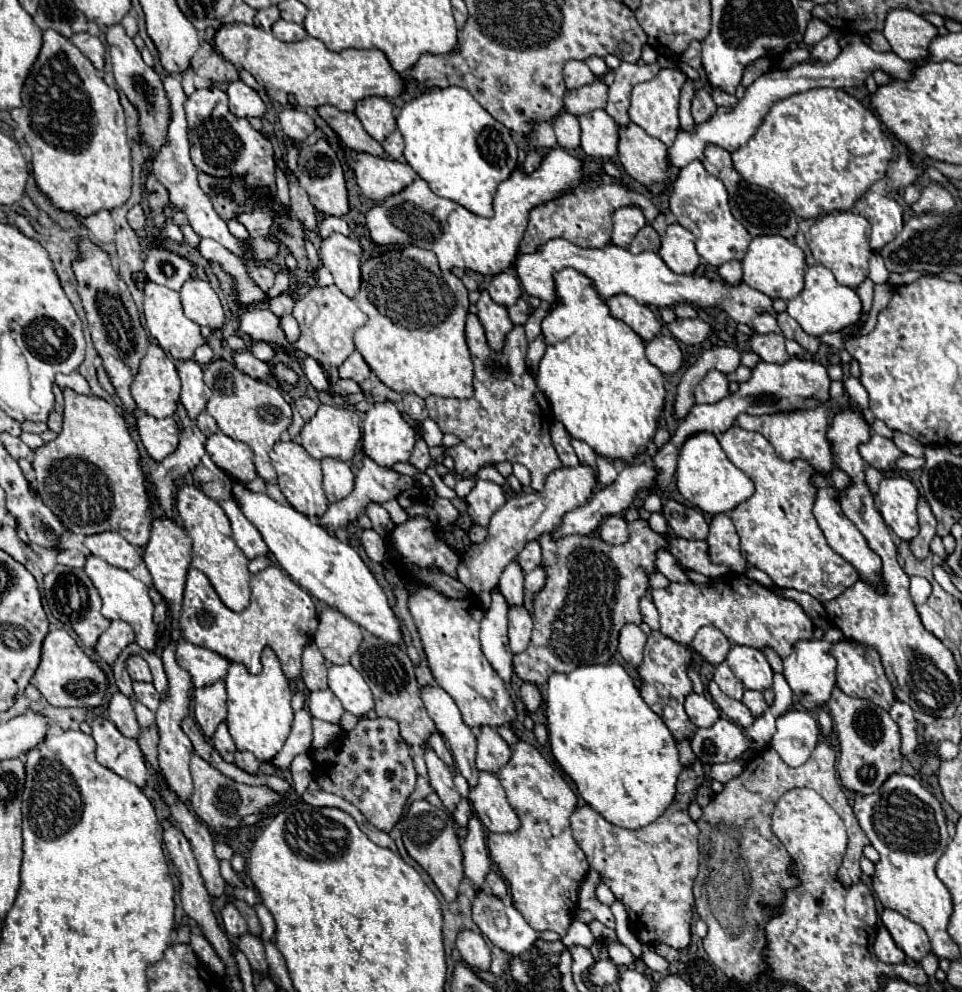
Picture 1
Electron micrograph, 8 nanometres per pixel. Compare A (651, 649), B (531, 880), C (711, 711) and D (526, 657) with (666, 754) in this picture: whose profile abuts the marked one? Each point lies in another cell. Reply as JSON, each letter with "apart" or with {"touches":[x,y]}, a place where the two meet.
{"A":{"touches":[657,714]},"B":{"touches":[576,793]},"C":"apart","D":{"touches":[574,669]}}

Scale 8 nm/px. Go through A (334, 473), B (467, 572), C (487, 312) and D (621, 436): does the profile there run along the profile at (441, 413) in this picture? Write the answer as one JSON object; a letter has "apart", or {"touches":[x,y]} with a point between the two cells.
{"A":"apart","B":{"touches":[544,481]},"C":{"touches":[486,336]},"D":{"touches":[545,397]}}

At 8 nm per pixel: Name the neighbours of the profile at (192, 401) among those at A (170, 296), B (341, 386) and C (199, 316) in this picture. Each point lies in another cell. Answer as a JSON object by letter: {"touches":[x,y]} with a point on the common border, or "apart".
{"A":{"touches":[184,359]},"B":"apart","C":"apart"}

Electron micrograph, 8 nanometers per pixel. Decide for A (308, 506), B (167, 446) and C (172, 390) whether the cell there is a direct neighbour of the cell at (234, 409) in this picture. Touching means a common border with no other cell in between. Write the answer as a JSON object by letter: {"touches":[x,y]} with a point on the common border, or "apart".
{"A":{"touches":[271,462]},"B":"apart","C":"apart"}

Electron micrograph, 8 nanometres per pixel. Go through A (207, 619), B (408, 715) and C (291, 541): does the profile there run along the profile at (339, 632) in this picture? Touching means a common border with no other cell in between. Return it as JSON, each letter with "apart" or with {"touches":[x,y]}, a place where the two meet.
{"A":{"touches":[316,628]},"B":{"touches":[356,649]},"C":{"touches":[346,616]}}

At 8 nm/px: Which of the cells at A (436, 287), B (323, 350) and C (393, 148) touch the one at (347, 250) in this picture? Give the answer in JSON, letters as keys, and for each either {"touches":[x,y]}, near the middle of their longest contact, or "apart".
{"A":{"touches":[360,280]},"B":{"touches":[342,291]},"C":"apart"}

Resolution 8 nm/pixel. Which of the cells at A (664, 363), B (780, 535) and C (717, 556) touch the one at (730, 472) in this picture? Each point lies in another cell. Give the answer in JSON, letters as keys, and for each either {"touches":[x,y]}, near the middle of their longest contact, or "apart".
{"A":"apart","B":{"touches":[740,470]},"C":{"touches":[718,512]}}

